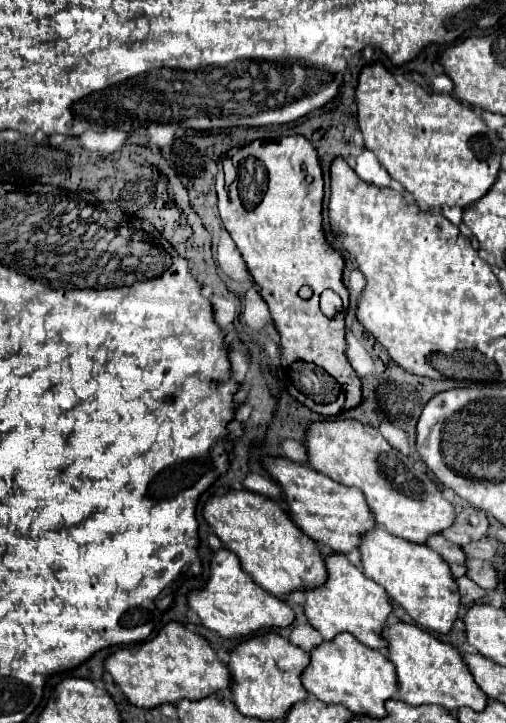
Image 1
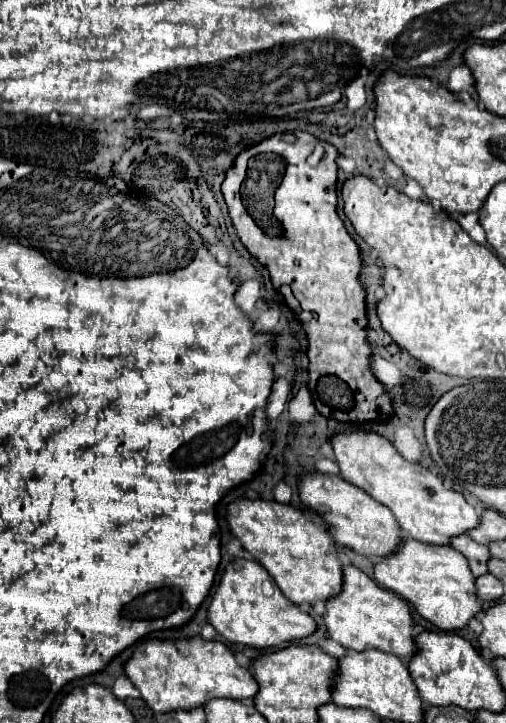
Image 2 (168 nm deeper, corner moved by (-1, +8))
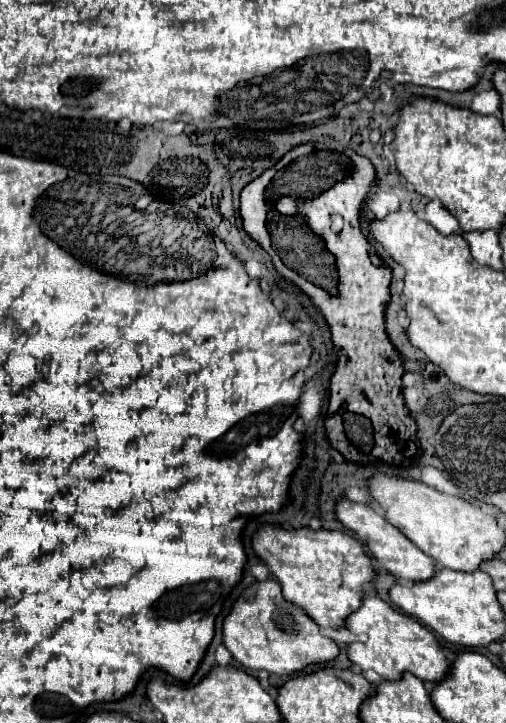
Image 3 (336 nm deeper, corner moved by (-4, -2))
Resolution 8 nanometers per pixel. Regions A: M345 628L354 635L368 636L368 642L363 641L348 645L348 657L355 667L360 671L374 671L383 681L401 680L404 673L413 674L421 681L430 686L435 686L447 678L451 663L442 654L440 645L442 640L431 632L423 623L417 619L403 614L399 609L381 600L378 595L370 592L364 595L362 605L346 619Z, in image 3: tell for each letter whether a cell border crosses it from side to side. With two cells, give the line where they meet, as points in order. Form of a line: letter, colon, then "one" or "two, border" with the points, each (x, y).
A: one

